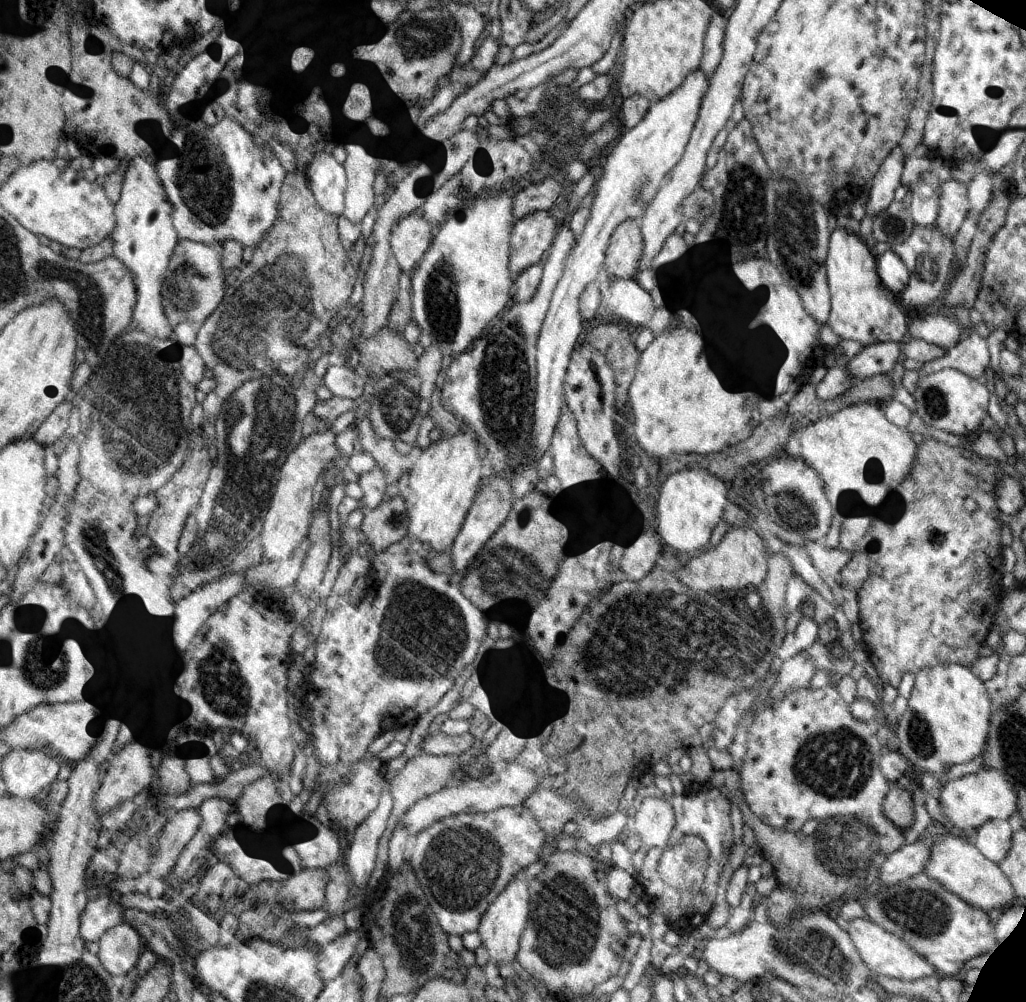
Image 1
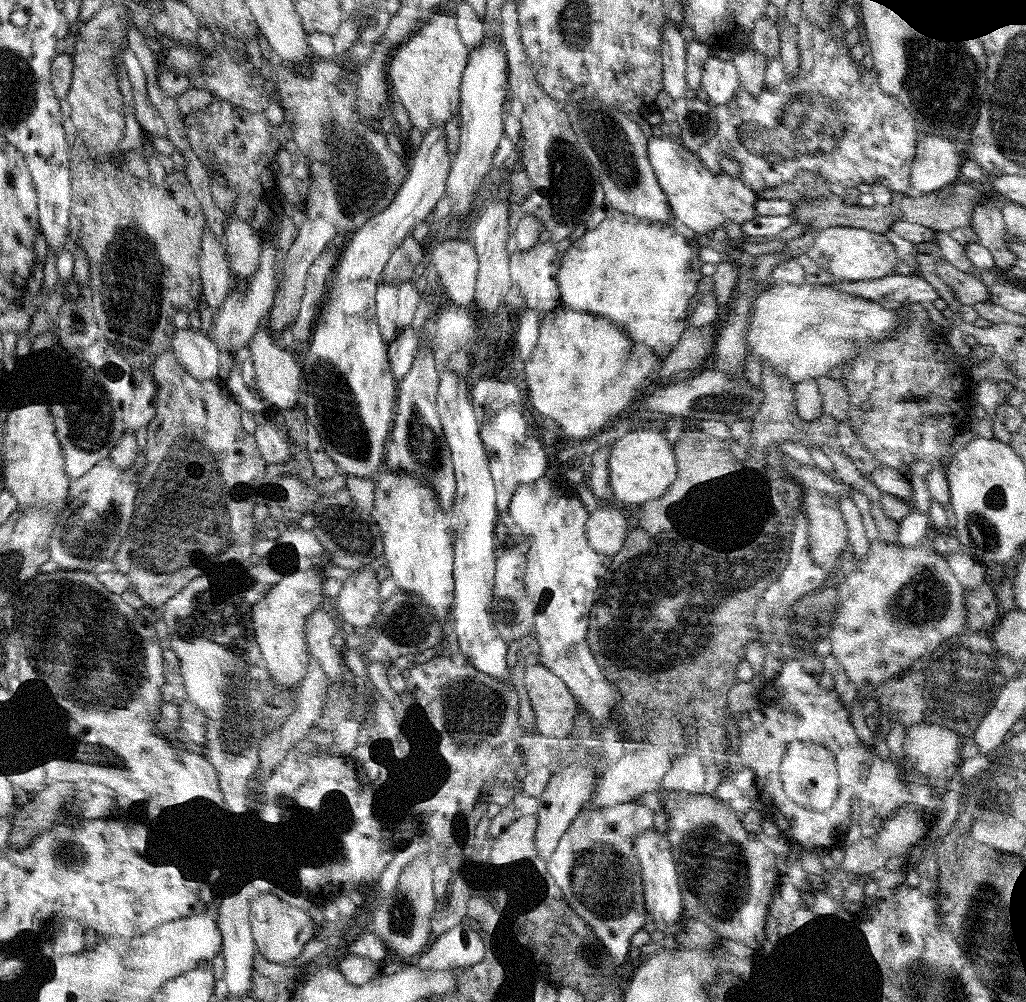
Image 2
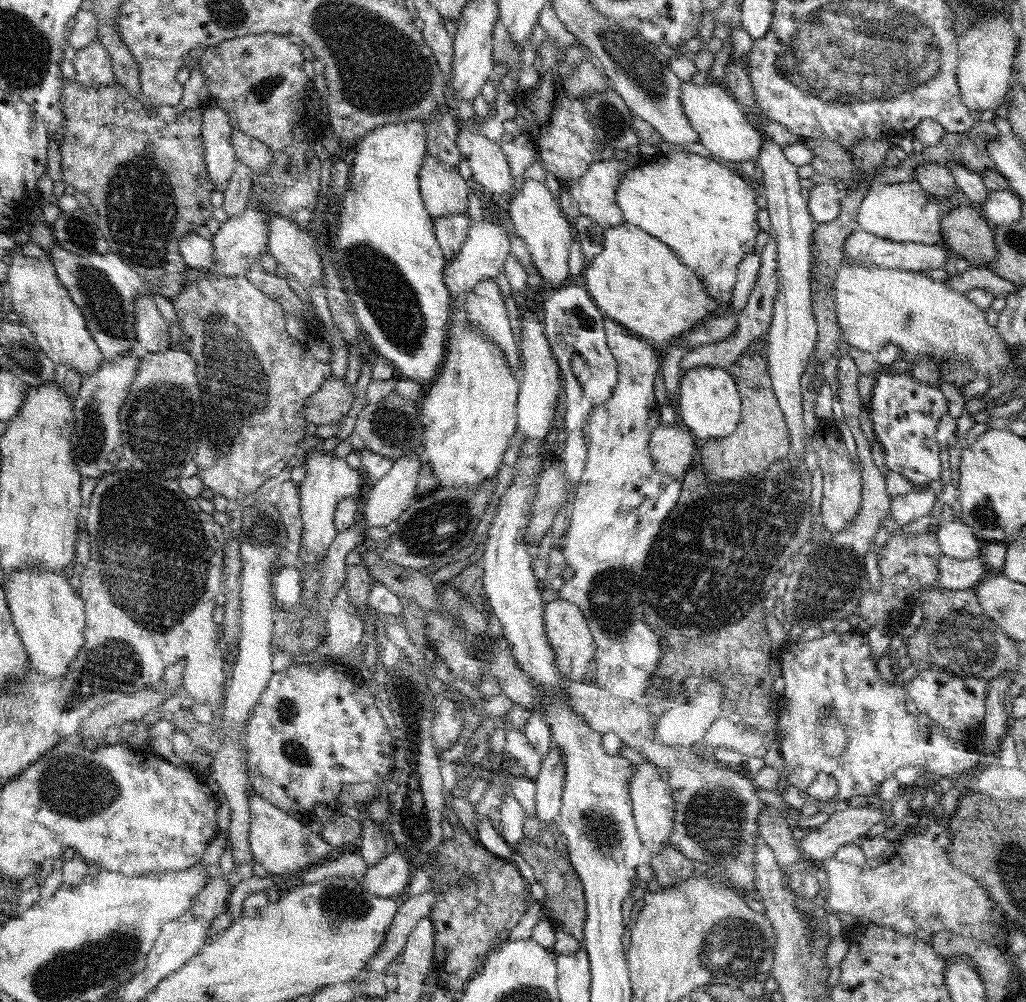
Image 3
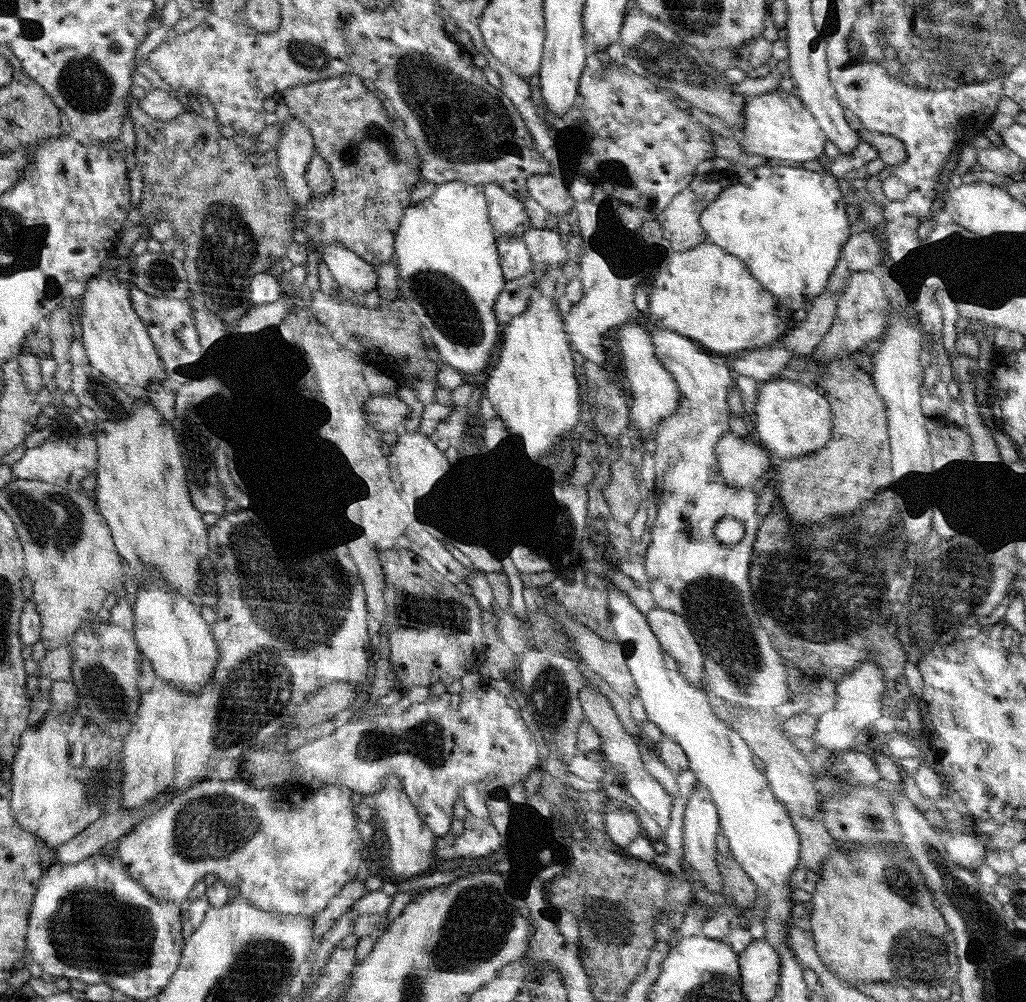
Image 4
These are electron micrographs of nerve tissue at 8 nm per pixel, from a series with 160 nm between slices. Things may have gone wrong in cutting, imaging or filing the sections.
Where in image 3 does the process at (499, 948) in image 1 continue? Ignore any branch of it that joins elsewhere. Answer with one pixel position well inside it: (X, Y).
(655, 812)

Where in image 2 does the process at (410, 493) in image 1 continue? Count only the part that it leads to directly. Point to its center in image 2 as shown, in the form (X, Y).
(420, 554)

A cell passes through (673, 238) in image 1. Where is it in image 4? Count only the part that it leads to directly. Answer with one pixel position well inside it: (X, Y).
(681, 226)

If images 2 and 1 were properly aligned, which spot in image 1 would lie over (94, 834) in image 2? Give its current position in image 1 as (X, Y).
(25, 592)

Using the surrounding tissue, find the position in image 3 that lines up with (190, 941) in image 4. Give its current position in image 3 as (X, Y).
(45, 895)

